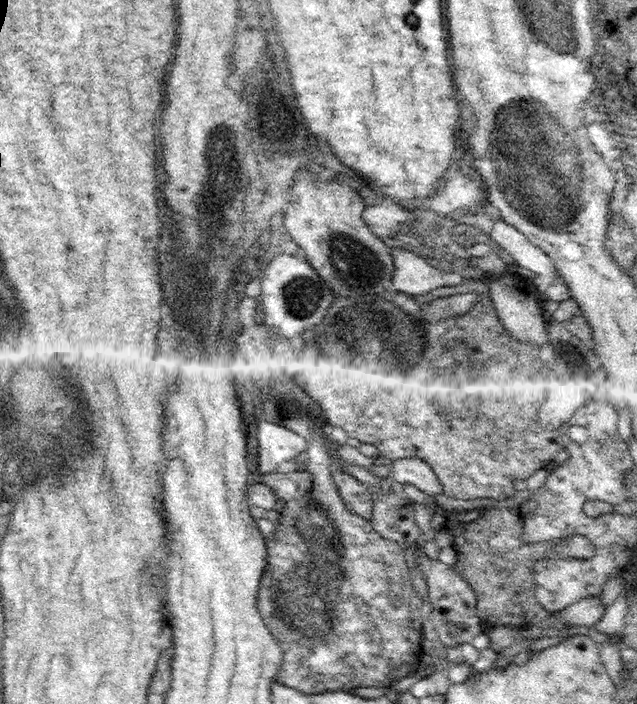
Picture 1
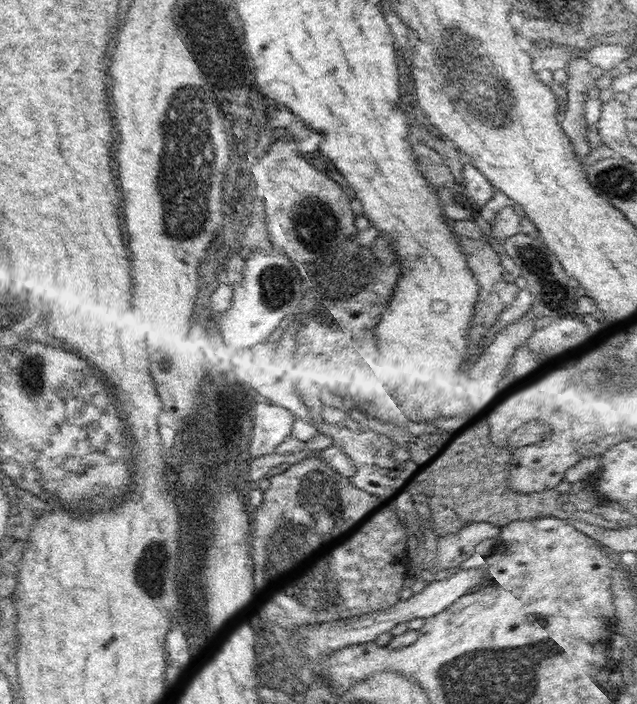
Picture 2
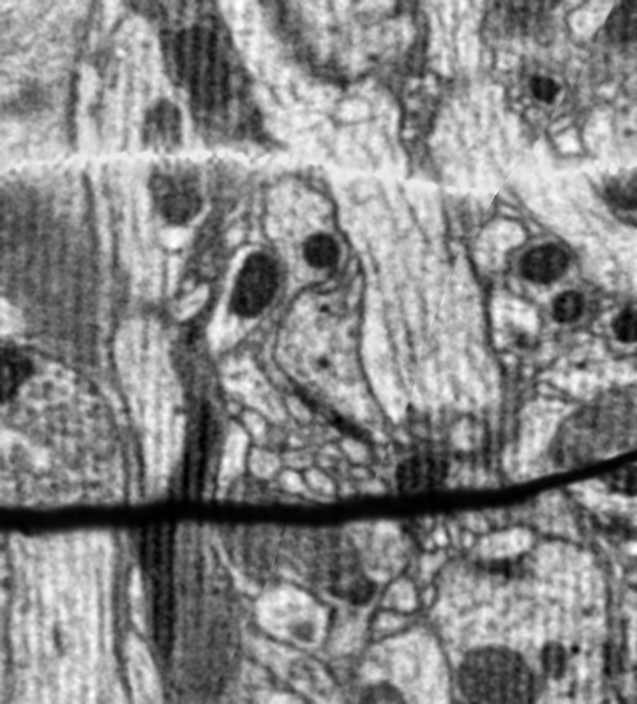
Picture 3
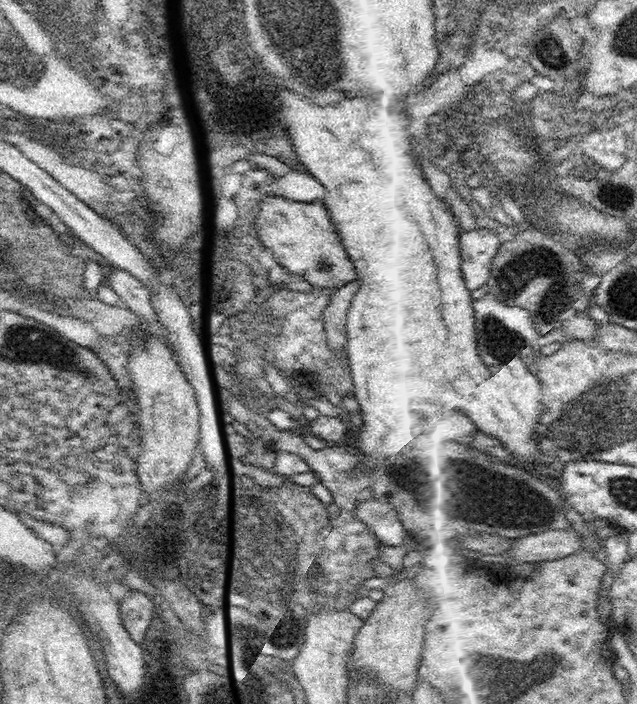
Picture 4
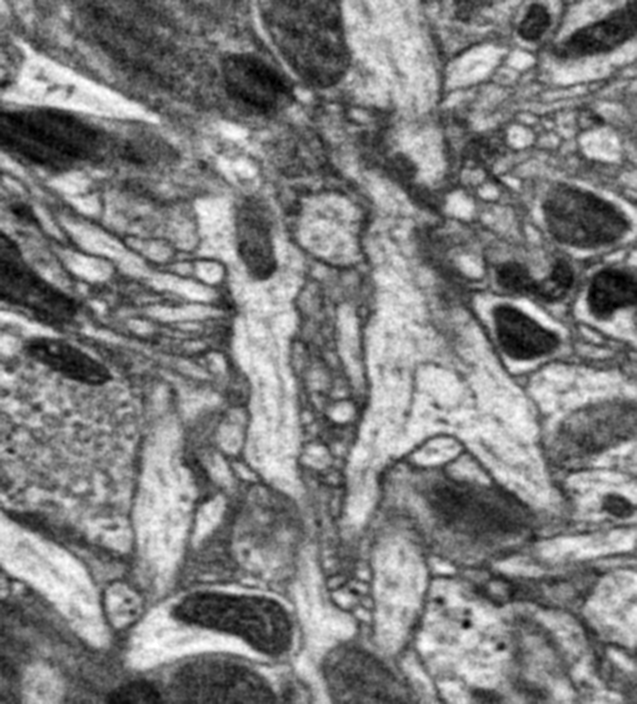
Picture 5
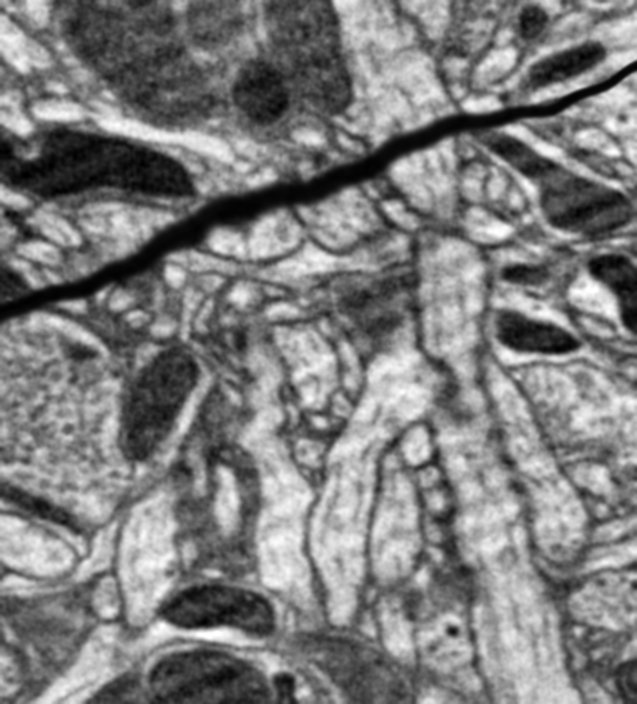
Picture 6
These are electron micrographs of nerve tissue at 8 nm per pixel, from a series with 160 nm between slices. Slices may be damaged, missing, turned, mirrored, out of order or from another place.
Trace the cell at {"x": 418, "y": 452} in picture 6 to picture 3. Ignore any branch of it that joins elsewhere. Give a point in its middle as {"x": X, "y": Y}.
{"x": 465, "y": 436}

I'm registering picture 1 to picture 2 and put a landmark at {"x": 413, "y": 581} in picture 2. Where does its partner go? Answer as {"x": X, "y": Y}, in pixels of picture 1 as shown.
{"x": 425, "y": 642}

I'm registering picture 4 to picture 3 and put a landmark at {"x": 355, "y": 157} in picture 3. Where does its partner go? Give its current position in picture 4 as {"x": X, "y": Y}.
{"x": 370, "y": 151}

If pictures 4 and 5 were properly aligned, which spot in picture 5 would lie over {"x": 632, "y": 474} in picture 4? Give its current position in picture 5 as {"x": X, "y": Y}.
{"x": 622, "y": 486}

